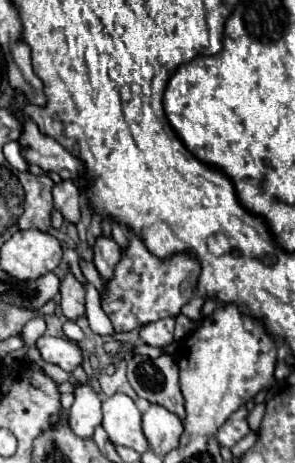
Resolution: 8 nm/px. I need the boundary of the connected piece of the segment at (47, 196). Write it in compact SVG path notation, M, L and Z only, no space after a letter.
M17 172L23 190L25 190L25 212L21 218L27 218L27 228L47 232L51 228L51 210L53 210L53 180L47 174L33 176L31 172Z

